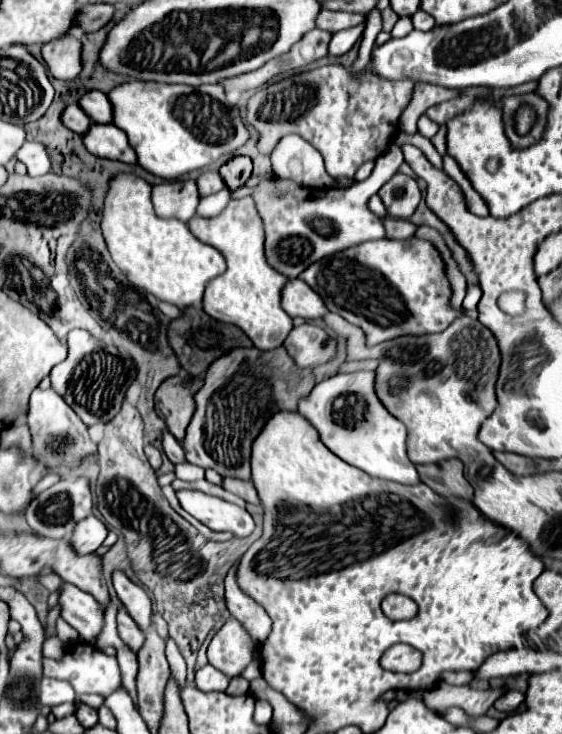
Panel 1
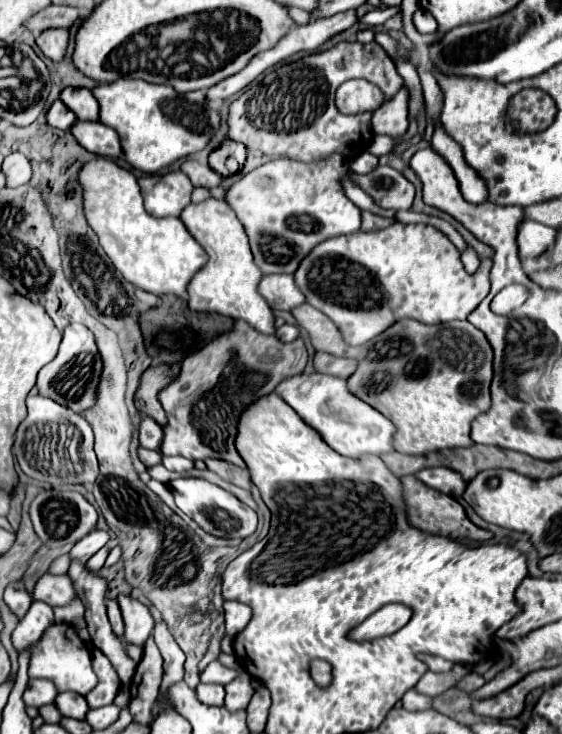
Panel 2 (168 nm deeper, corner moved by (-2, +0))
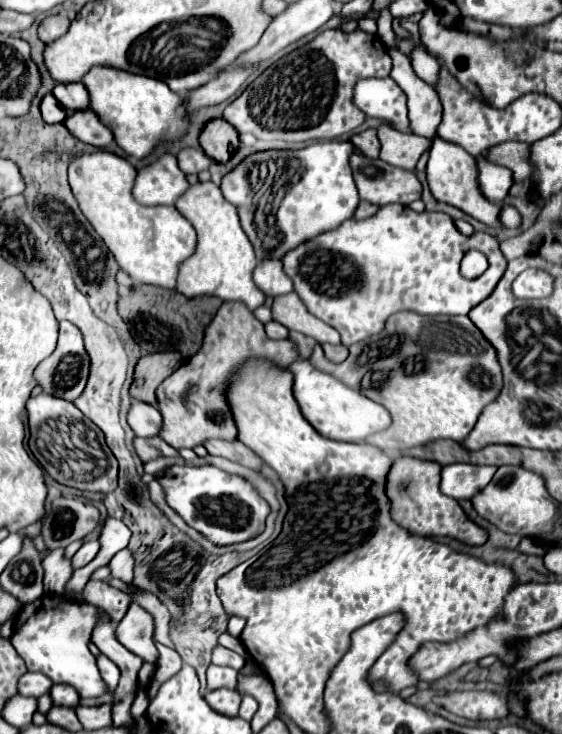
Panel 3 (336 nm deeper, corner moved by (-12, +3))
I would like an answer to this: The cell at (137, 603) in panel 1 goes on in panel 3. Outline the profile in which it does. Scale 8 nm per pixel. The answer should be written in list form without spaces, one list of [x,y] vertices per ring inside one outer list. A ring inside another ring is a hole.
[[[136,602],[130,604],[126,616],[116,626],[116,638],[144,662],[154,662],[158,656],[154,644],[154,618]]]

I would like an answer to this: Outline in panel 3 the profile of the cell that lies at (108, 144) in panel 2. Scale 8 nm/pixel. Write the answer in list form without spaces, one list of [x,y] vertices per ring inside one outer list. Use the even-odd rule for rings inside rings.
[[[78,110],[70,114],[64,124],[78,140],[92,144],[96,148],[106,148],[114,142],[112,130],[100,122],[94,110]]]

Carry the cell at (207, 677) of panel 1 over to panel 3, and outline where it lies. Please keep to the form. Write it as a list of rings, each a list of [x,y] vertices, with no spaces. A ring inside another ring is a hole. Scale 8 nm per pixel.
[[[218,688],[218,690],[206,692],[204,698],[210,704],[210,708],[214,708],[216,712],[220,712],[224,716],[236,716],[238,714],[238,706],[240,706],[240,692],[238,690]]]

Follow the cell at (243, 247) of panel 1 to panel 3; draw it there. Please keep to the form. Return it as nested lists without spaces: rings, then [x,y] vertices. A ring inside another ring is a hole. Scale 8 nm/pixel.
[[[198,182],[190,186],[180,200],[176,200],[176,208],[188,218],[198,234],[196,252],[180,266],[176,290],[188,298],[210,294],[222,300],[244,302],[250,310],[260,308],[266,302],[266,294],[252,280],[258,260],[248,236],[240,226],[236,208],[222,196],[222,190],[212,182]]]

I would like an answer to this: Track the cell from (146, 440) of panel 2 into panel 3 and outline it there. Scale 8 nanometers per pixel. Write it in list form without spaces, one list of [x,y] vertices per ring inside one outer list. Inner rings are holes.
[[[132,400],[132,408],[128,414],[128,424],[140,438],[152,438],[158,436],[162,426],[162,414],[158,408],[150,404],[140,404],[138,400]]]

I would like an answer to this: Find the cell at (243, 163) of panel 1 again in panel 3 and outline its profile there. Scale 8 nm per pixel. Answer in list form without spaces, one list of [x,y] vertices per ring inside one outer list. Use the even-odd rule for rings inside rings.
[[[218,118],[218,120],[212,120],[206,124],[206,128],[202,130],[200,134],[200,144],[204,148],[204,152],[214,160],[214,162],[228,162],[230,160],[230,154],[228,154],[228,148],[234,144],[238,146],[240,144],[240,138],[238,138],[238,132],[236,128],[232,128],[232,124],[228,124],[226,120]]]

